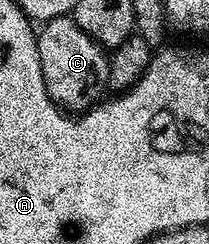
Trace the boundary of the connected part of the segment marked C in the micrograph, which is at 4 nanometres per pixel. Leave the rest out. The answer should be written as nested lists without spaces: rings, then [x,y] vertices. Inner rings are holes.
[[[72,16],[56,17],[44,22],[37,33],[37,50],[39,51],[39,67],[43,67],[43,83],[47,87],[47,95],[56,105],[76,115],[93,108],[106,96],[109,89],[109,53],[79,23],[73,21]]]

